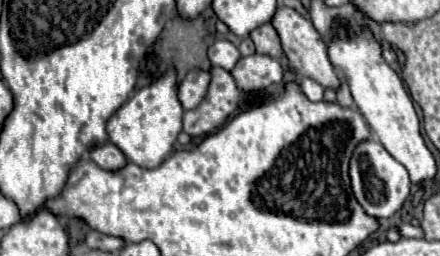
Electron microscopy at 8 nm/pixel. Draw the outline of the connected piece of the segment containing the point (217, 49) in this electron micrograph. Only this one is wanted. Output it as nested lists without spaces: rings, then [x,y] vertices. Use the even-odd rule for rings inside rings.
[[[218,39],[208,49],[208,59],[212,65],[218,65],[218,67],[224,67],[230,71],[230,69],[234,69],[236,61],[240,59],[240,51],[228,39]]]

